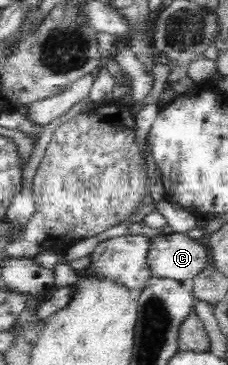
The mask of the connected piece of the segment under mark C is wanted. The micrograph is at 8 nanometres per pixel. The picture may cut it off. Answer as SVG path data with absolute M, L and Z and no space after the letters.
M186 233L159 234L151 239L147 267L154 278L188 284L208 266L211 263L204 244Z

